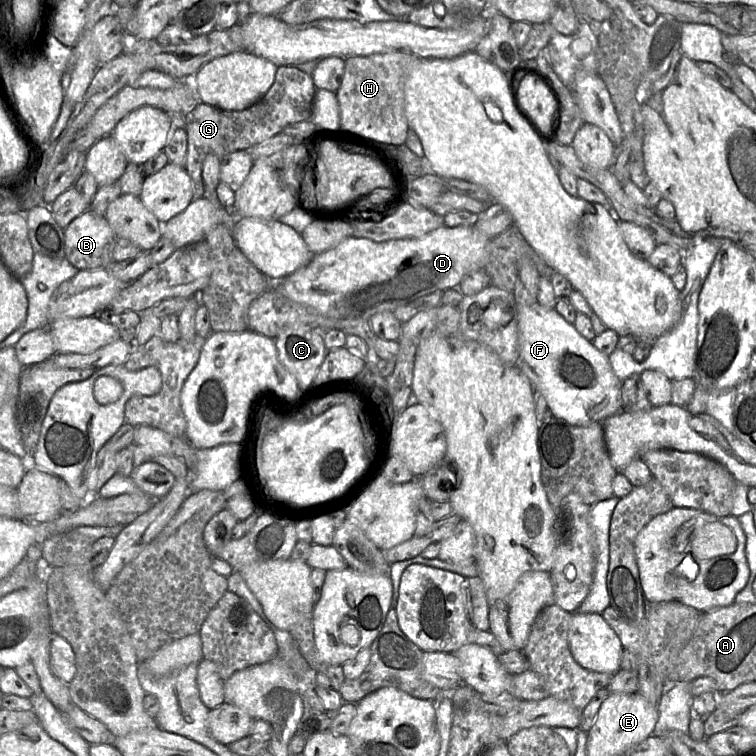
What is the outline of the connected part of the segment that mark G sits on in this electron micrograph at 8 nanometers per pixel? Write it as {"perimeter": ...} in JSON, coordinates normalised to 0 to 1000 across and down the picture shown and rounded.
{"perimeter":[[[370,87],[366,90],[364,106],[353,123],[327,144],[302,147],[265,135],[250,149],[238,152],[242,153],[241,167],[247,177],[245,224],[255,245],[257,262],[267,262],[271,258],[271,246],[267,237],[267,217],[274,204],[283,204],[291,210],[315,198],[329,200],[335,193],[373,176],[376,169],[382,164],[410,159],[418,119],[411,99],[390,87]]]}

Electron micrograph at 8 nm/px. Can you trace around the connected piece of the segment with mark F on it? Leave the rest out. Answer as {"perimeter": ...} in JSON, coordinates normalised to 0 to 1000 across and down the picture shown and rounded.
{"perimeter":[[[712,399],[683,403],[683,415],[687,471],[681,484],[718,521],[733,552],[772,563],[796,558],[823,542],[823,507],[811,493],[804,471],[791,464],[783,451],[770,446],[734,407],[724,409]]]}

